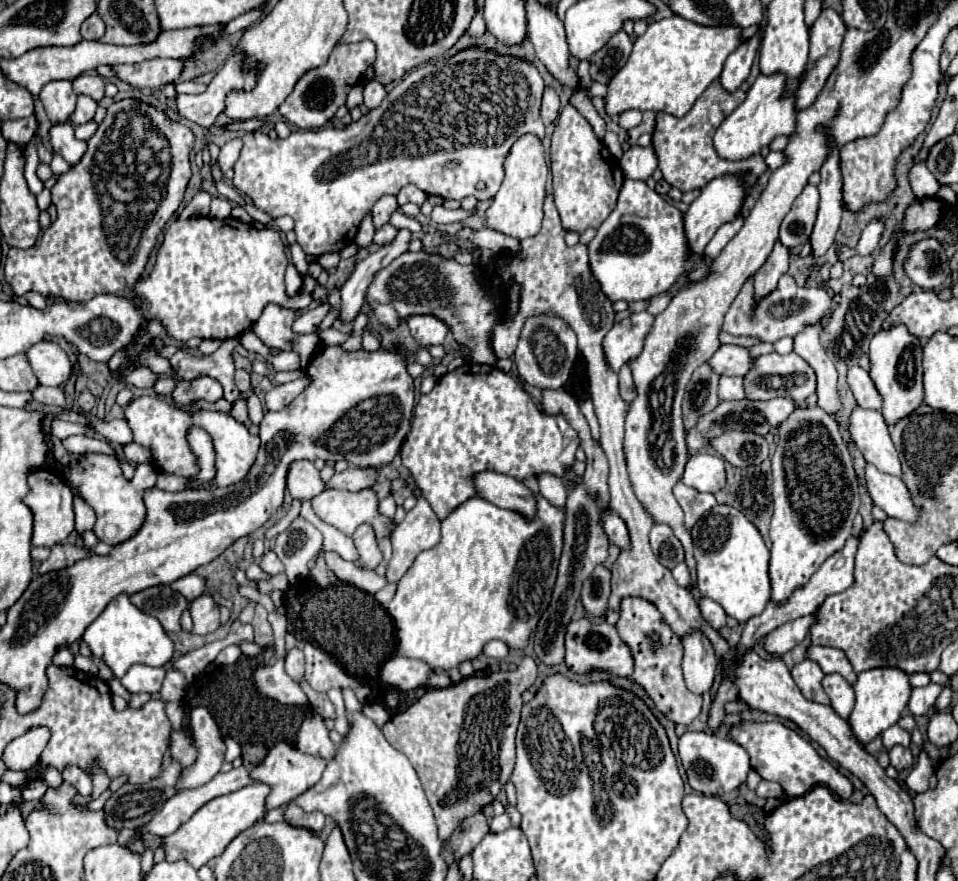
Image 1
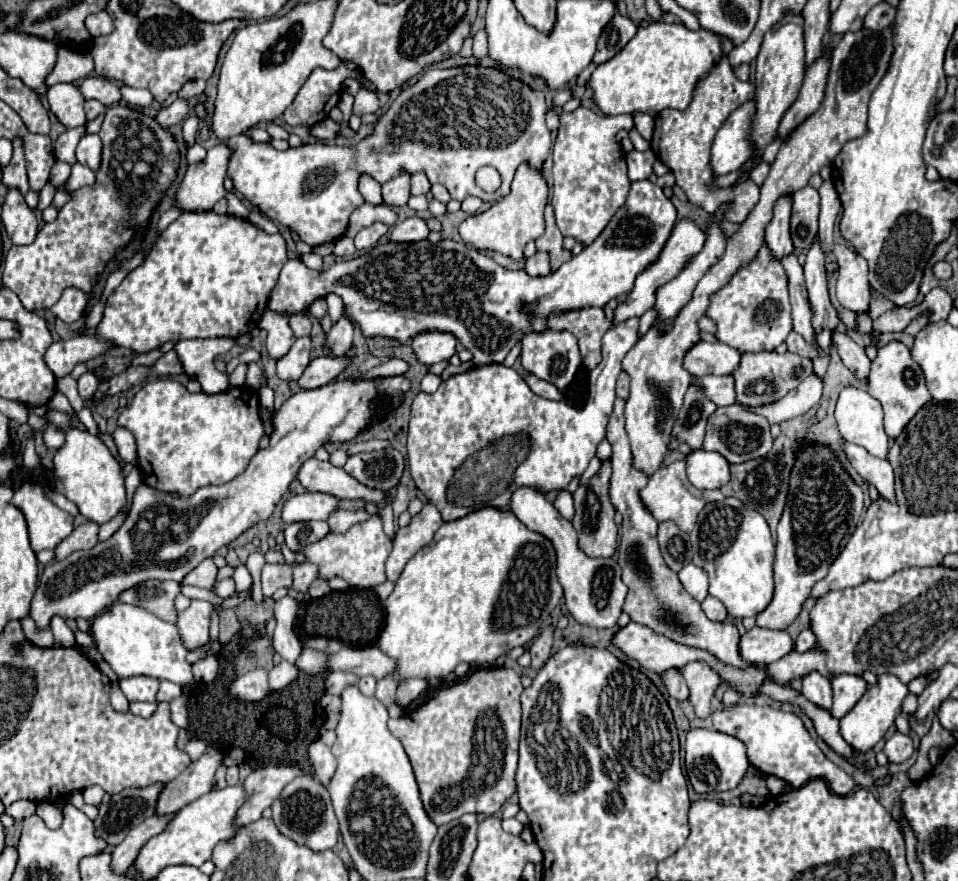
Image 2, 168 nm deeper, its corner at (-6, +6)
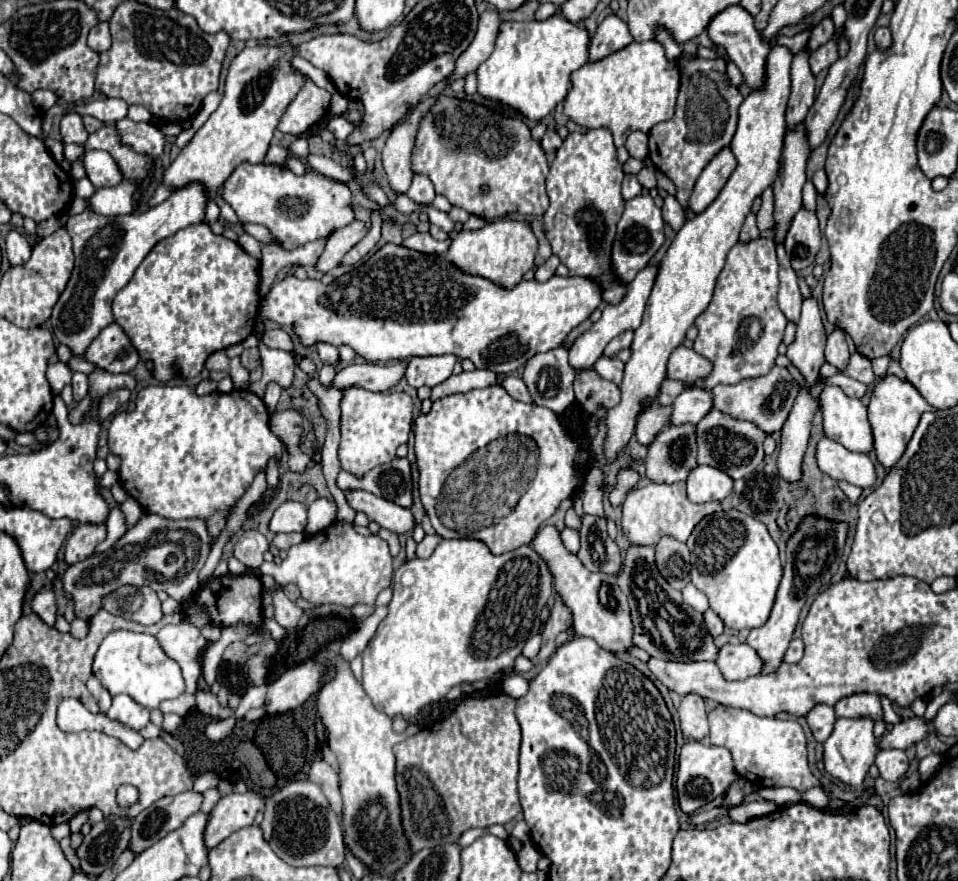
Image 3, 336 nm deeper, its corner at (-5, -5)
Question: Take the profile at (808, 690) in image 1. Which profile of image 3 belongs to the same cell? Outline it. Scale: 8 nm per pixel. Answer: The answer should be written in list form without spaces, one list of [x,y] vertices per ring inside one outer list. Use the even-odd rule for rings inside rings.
[[[816,705],[808,717],[806,717],[814,737],[818,743],[824,743],[830,735],[832,735],[832,727],[836,723],[836,715],[834,715],[834,709],[828,707],[828,705]]]

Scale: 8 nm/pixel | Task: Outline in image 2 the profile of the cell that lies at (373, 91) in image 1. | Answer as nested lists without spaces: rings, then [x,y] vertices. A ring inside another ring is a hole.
[[[361,88],[355,96],[355,106],[353,106],[353,114],[369,114],[369,112],[377,112],[379,110],[379,96],[377,92],[369,90],[369,88]]]

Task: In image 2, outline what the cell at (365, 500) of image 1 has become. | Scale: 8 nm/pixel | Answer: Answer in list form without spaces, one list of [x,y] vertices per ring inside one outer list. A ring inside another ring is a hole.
[[[303,492],[285,502],[281,516],[287,524],[307,520],[329,520],[335,510],[339,510],[339,498],[321,492]]]

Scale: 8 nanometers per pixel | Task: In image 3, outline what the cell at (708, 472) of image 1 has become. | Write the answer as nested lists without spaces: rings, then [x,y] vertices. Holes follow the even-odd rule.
[[[698,465],[688,475],[688,499],[692,503],[722,501],[732,493],[732,479],[714,467]]]

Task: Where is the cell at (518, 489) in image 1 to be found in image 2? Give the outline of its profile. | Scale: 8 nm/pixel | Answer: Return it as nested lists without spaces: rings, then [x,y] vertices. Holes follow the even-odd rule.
[[[515,488],[509,500],[511,512],[535,532],[547,536],[557,552],[557,576],[565,590],[565,602],[573,618],[593,628],[613,628],[621,616],[621,608],[627,596],[627,586],[621,582],[621,568],[613,558],[587,558],[577,548],[577,534],[569,520],[565,520],[555,506],[535,488]]]

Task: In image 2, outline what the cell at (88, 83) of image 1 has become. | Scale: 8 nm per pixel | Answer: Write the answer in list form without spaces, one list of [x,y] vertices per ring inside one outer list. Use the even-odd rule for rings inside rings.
[[[89,76],[81,82],[79,86],[81,94],[85,98],[93,98],[93,100],[99,100],[103,102],[105,106],[111,106],[115,102],[121,100],[121,92],[119,92],[119,86],[113,84],[111,80],[105,80],[103,76]]]

